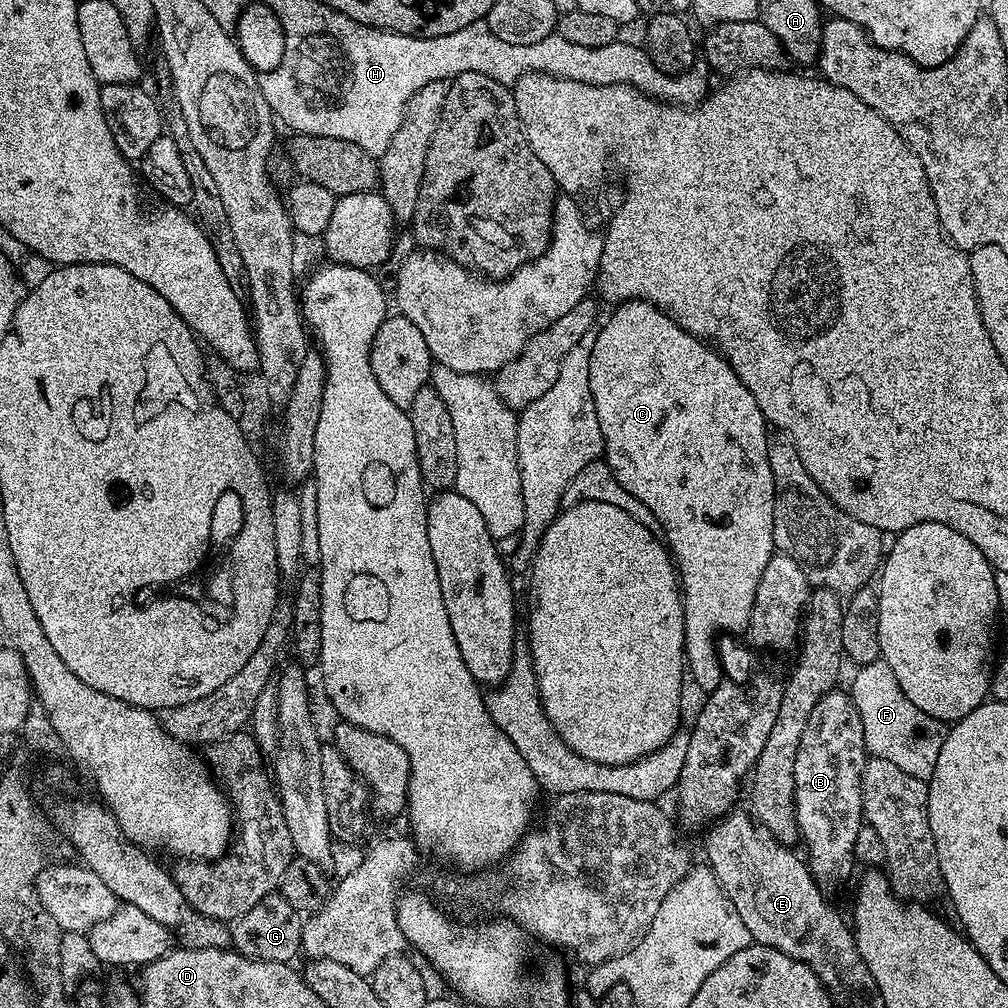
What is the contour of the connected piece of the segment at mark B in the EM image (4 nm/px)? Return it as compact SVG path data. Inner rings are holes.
M833 690L827 692L826 695L818 702L818 706L814 706L813 713L806 722L806 730L802 734L802 742L798 742L798 758L794 758L794 790L796 791L796 825L800 827L800 835L802 844L808 847L807 863L812 870L812 877L821 889L836 888L848 876L848 871L852 867L857 867L855 856L855 838L858 836L860 825L865 823L864 819L864 765L868 763L870 757L868 749L864 746L864 735L862 734L862 718L859 710L854 706L851 695L847 691Z

